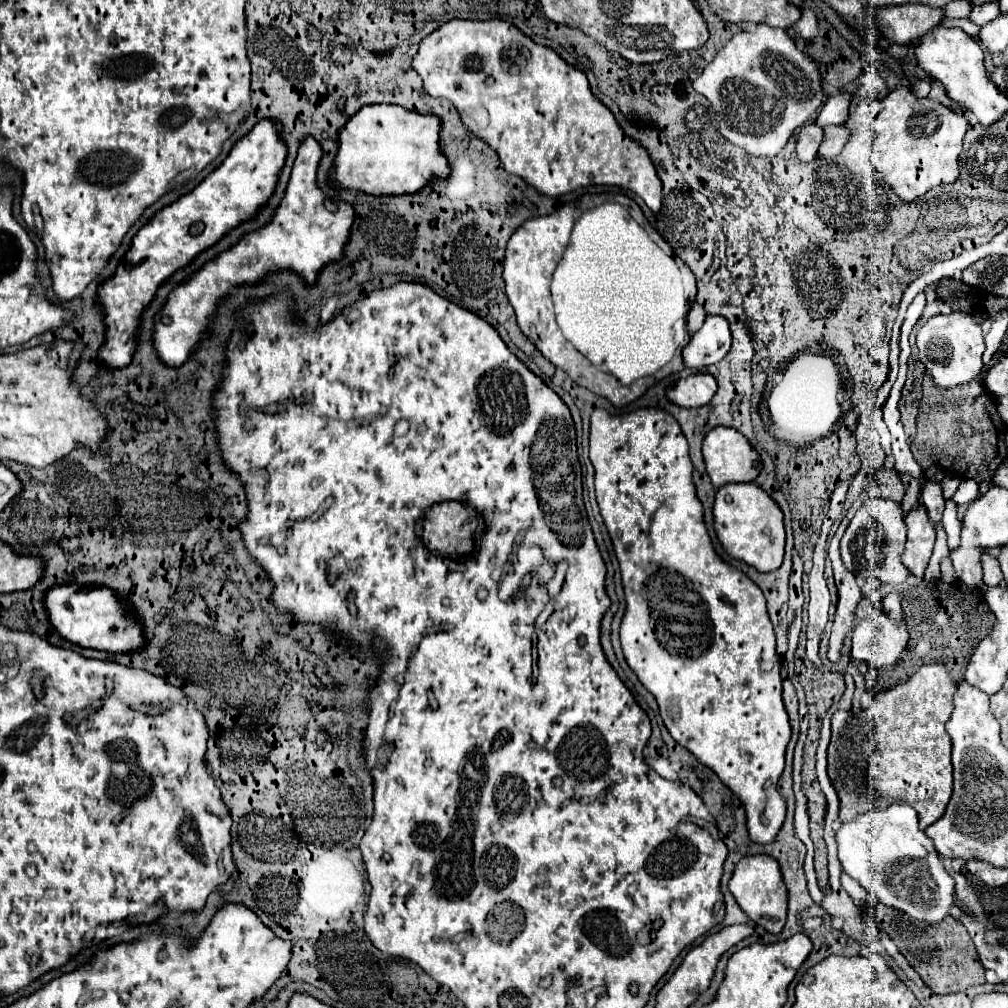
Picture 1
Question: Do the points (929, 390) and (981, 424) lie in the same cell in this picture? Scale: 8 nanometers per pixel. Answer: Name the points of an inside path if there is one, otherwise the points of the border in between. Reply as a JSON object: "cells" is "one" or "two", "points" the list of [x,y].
{"cells":"one","points":[[956,409]]}

